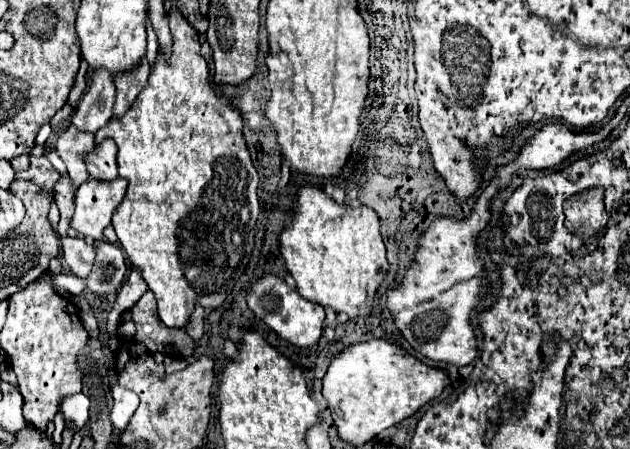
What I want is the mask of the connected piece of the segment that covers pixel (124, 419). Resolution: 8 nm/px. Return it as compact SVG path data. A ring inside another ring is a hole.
M113 385L111 387L111 395L113 395L113 407L111 407L111 423L115 425L115 429L123 431L129 425L129 419L133 415L133 411L139 405L139 397L129 391L123 389L121 385Z

